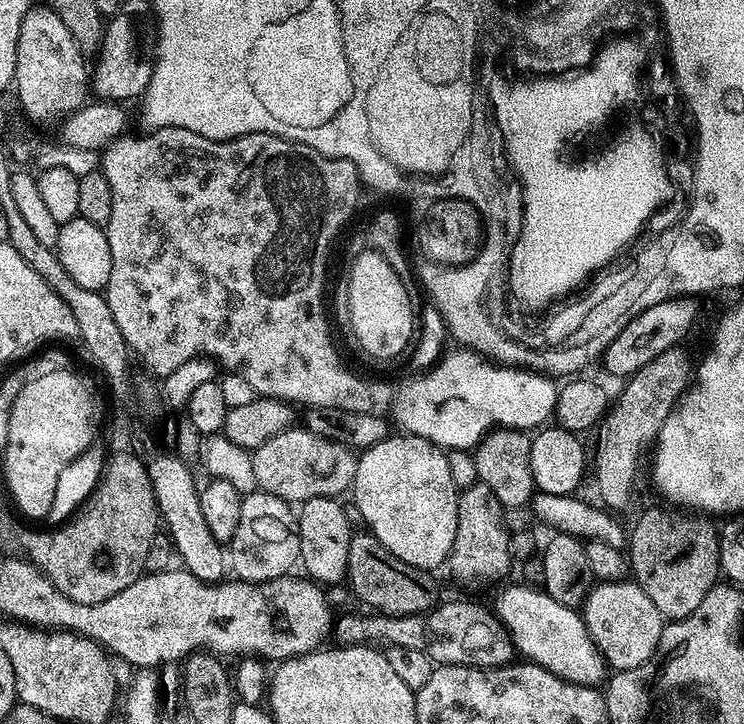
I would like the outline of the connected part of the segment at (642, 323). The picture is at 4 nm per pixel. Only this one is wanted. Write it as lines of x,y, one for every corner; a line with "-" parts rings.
673,296
672,299
662,301
658,305
650,306
649,309
642,310
633,320
610,342
602,353
604,368
612,376
627,378
632,376
646,362
654,362
658,354
666,350
677,347
679,341
687,334
696,318
697,301
690,296

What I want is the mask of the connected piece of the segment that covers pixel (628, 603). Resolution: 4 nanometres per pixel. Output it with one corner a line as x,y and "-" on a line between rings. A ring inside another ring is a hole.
628,578
597,583
584,597
582,617
594,646
604,656
605,665
617,672
629,672
645,664
654,654
666,623
658,606
646,598
646,590

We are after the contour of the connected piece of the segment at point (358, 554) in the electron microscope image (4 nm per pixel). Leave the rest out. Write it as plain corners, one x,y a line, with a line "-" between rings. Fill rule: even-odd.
371,534
353,535
350,542
347,583
352,583
352,592
364,604
369,604
373,613
382,616
409,616
427,612
437,603
436,584
431,571
415,568
402,558
394,558
382,542

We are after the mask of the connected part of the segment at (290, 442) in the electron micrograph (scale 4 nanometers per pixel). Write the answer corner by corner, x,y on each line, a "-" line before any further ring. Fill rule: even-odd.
293,426
282,434
274,434
270,442
262,442
252,455
256,484
277,501
306,502
310,498
340,498
351,489
358,456
349,445
314,434
306,426

